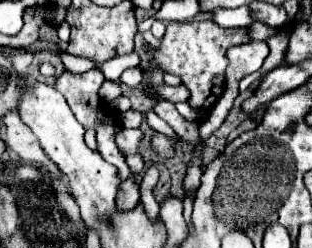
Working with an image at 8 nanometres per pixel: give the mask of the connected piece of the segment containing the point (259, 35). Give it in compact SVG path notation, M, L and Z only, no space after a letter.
M256 22L249 26L248 35L252 40L266 41L270 36L277 33L280 28L281 27L273 29L268 25Z

